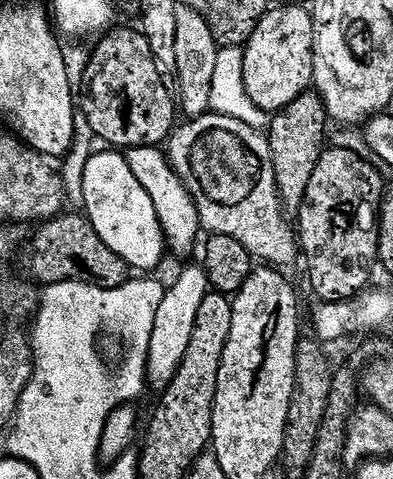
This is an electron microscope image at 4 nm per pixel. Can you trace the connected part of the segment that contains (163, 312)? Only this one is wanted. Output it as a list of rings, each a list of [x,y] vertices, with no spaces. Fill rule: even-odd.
[[[199,263],[182,269],[177,274],[176,281],[165,287],[162,302],[158,302],[158,310],[154,310],[154,326],[148,334],[146,380],[156,390],[163,390],[174,378],[174,370],[178,362],[182,362],[182,354],[186,354],[186,345],[190,343],[190,330],[194,330],[198,305],[209,290],[208,279]]]

